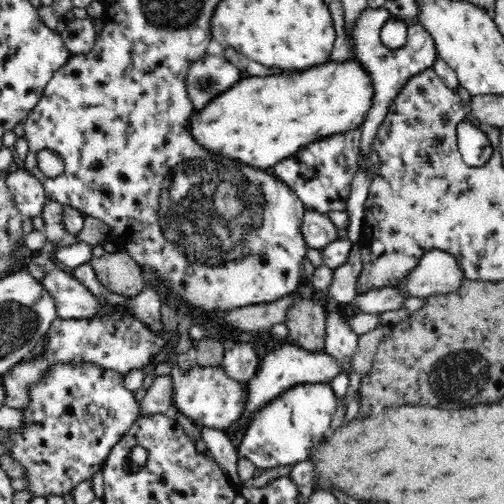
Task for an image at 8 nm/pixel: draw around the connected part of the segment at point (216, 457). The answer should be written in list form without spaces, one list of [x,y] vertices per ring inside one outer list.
[[[200,428],[202,440],[208,447],[208,455],[214,460],[214,463],[222,469],[224,477],[230,481],[232,487],[236,487],[238,494],[248,483],[240,477],[239,474],[239,452],[236,442],[226,436],[222,430],[214,428]]]

